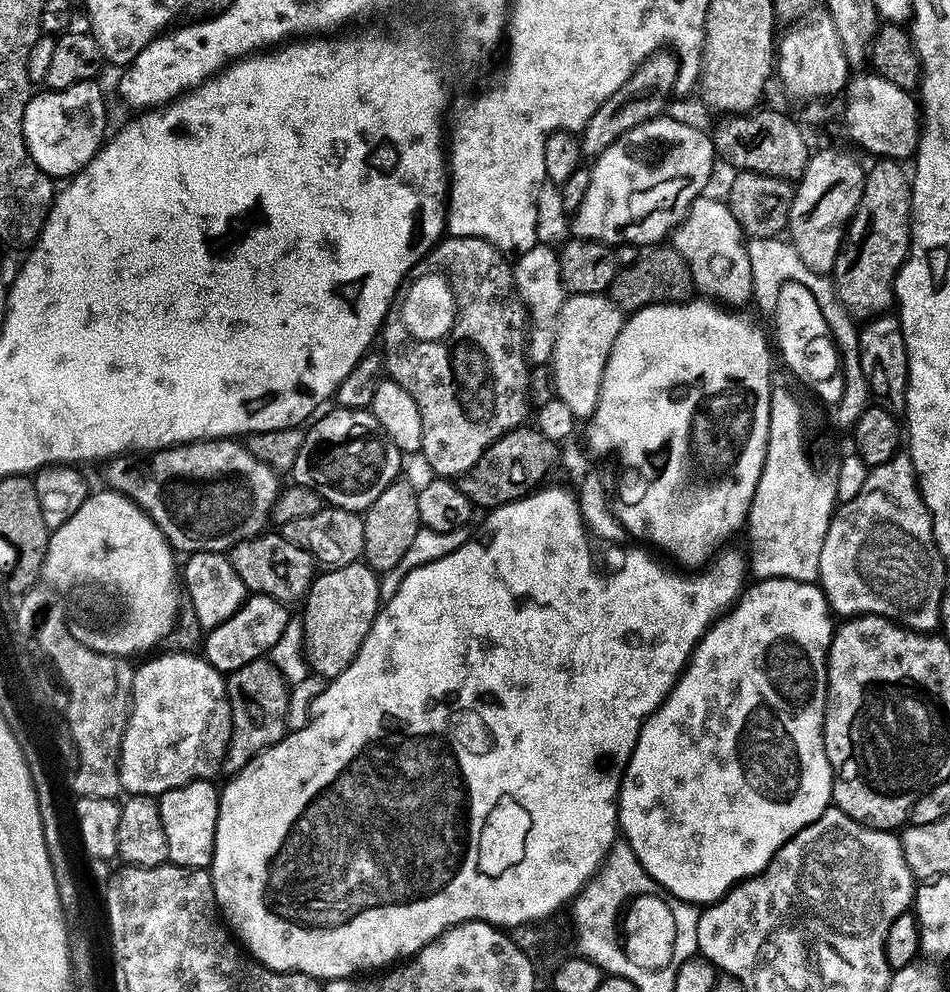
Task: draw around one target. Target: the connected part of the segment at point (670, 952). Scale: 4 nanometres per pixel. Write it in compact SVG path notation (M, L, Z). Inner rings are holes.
M628 896L626 902L616 910L612 918L614 938L620 954L626 958L626 966L638 976L658 976L676 966L676 942L678 942L678 922L676 912L670 906L670 898L634 898Z

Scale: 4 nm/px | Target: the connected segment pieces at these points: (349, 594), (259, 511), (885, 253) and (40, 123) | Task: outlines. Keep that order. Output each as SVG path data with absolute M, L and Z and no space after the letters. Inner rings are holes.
M357 562L321 571L303 601L304 653L315 675L331 678L342 674L354 662L376 613L382 607L380 576L367 564Z
M221 438L219 440L196 440L193 444L175 444L173 448L162 448L158 452L151 453L147 457L137 458L135 455L114 456L111 460L103 465L104 480L109 489L114 492L120 492L121 495L133 500L133 502L142 509L158 526L158 530L162 530L162 534L168 539L169 544L177 553L191 554L193 552L223 552L227 553L235 544L243 540L249 540L255 536L261 535L269 527L269 516L271 508L278 495L282 491L281 477L273 471L272 468L266 466L262 462L258 462L252 454L247 450L243 443L237 442L232 438Z
M880 158L873 168L864 173L864 189L860 205L852 215L844 233L844 247L840 249L836 264L833 266L830 279L836 285L836 293L842 306L853 318L871 318L883 316L894 304L894 289L896 287L896 271L908 257L908 247L912 241L912 186L909 173L904 172L905 165L899 160Z
M87 80L61 92L44 90L41 96L40 93L33 95L28 101L24 115L24 141L30 158L47 176L53 178L75 176L96 157L97 152L105 143L104 131L108 128L108 108L104 105L104 92L98 85L96 80Z

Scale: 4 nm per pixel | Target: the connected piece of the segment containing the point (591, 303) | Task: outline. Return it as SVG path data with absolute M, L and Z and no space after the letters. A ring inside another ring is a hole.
M572 294L565 299L560 311L560 326L556 330L556 348L552 351L550 367L555 399L566 402L566 406L570 406L570 414L574 414L577 421L587 421L598 406L598 394L602 386L606 362L610 358L612 347L622 330L625 319L625 313L621 312L618 305L607 295L577 296Z

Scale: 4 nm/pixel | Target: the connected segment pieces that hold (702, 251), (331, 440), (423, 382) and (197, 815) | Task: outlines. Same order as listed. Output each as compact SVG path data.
M702 194L688 207L688 214L681 224L677 224L670 233L670 244L686 258L690 266L693 285L700 288L705 297L719 302L724 306L740 306L736 304L749 303L752 300L752 274L750 270L750 258L748 257L748 246L746 236L741 232L739 223L735 220L734 214L728 209L723 199L715 200L709 194Z
M337 407L336 412L328 412L316 425L304 433L302 450L298 450L298 459L294 462L290 473L297 485L316 491L324 502L334 508L345 508L351 512L363 513L401 475L400 460L402 453L390 442L384 431L378 426L371 411L362 408Z
M448 236L441 239L440 243L420 261L416 267L408 271L406 277L407 283L413 285L419 282L421 278L430 278L436 276L442 282L450 283L450 298L452 298L452 320L450 326L446 328L446 332L442 332L440 336L434 338L424 338L418 334L408 335L403 325L399 324L398 319L389 317L384 321L382 329L382 340L384 336L384 352L382 351L382 368L386 373L387 379L398 382L398 386L402 386L402 390L406 390L406 394L410 394L410 398L414 398L414 402L418 402L418 414L422 418L422 442L420 443L419 455L424 456L424 460L433 468L435 475L440 478L459 478L473 468L481 459L488 447L498 438L502 438L502 434L506 434L510 430L521 427L525 423L524 420L528 414L530 416L530 407L528 404L528 374L530 365L526 355L526 345L528 342L528 314L524 311L524 303L520 297L516 295L516 283L512 277L513 265L510 263L509 257L498 251L495 246L486 242L485 239L474 238L473 236Z
M208 778L191 780L174 790L166 790L158 798L162 814L162 830L166 830L169 864L177 864L183 868L211 869L212 867L220 792L210 781Z

